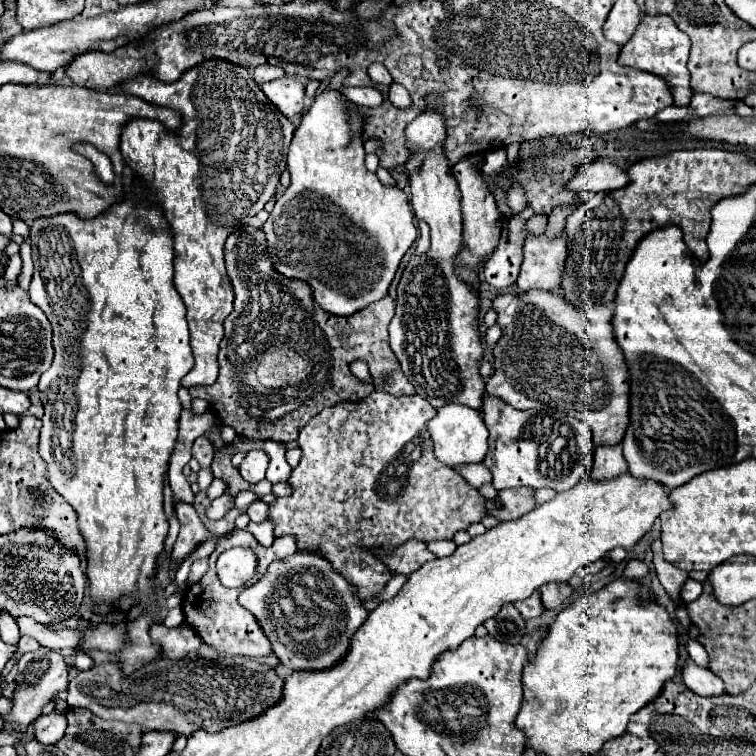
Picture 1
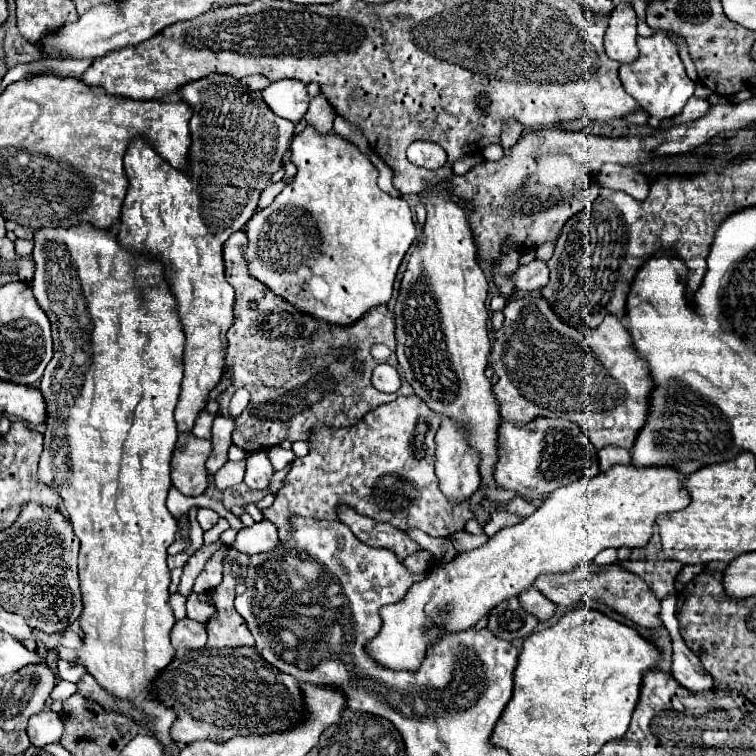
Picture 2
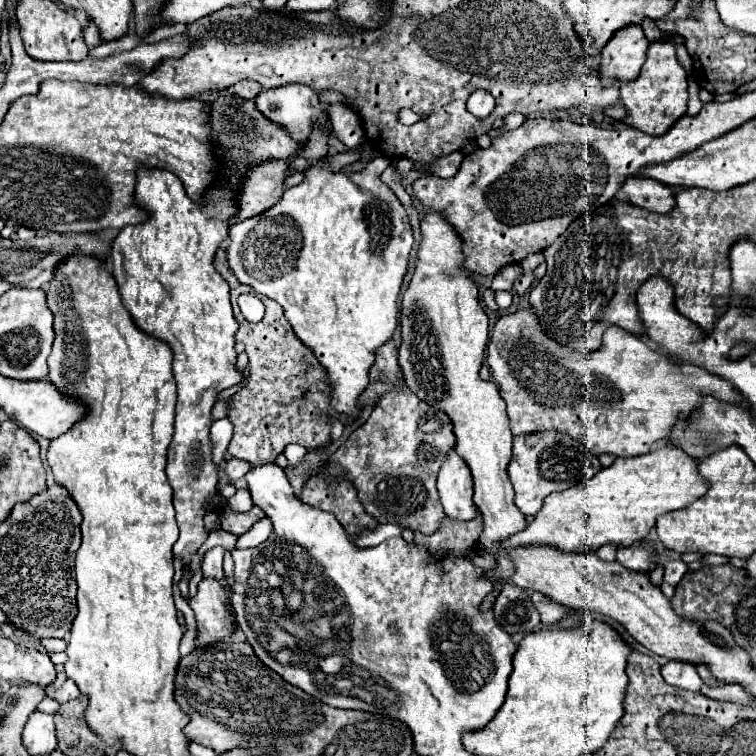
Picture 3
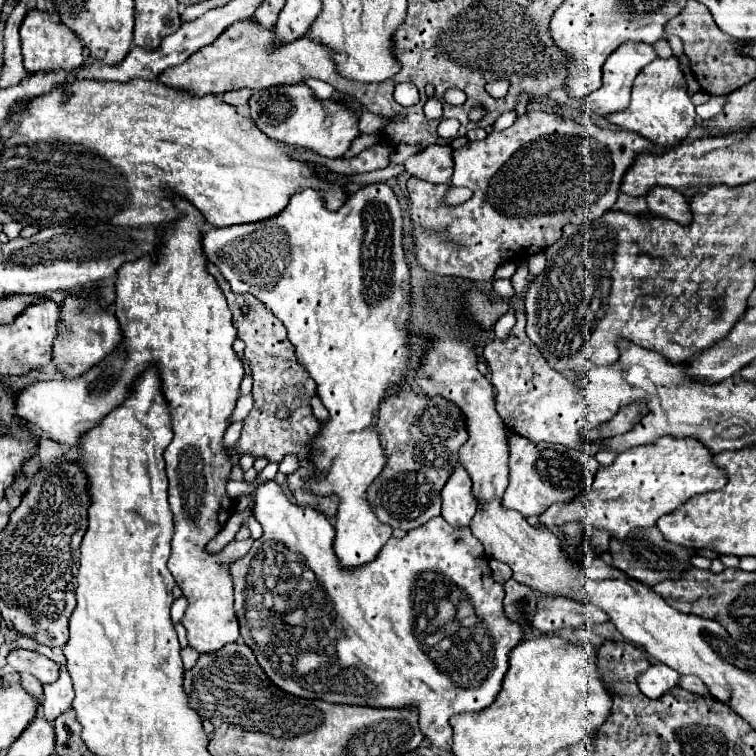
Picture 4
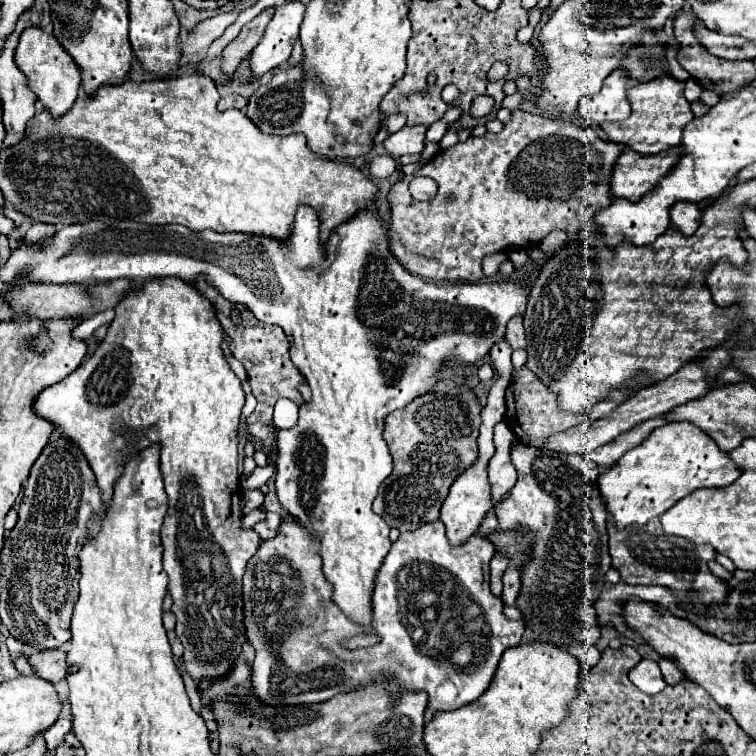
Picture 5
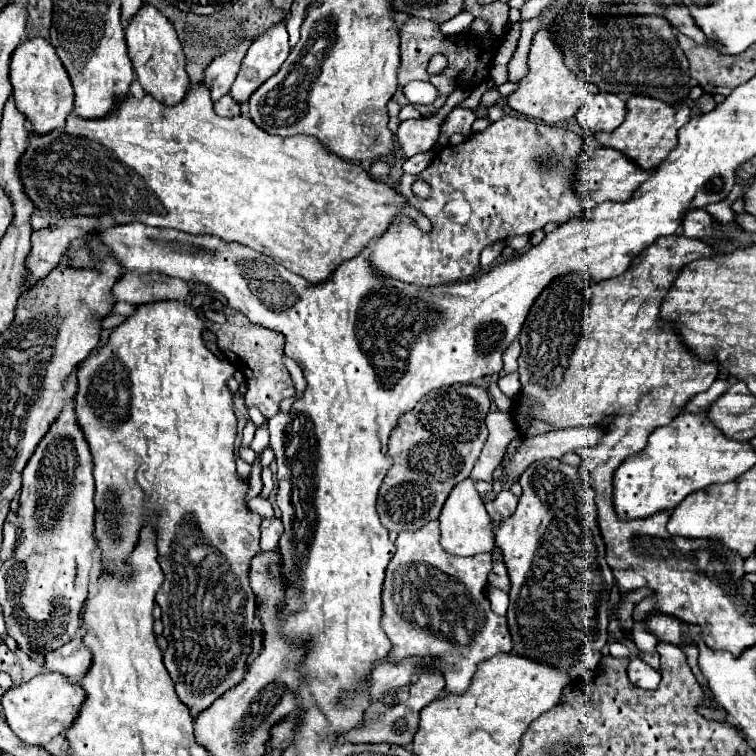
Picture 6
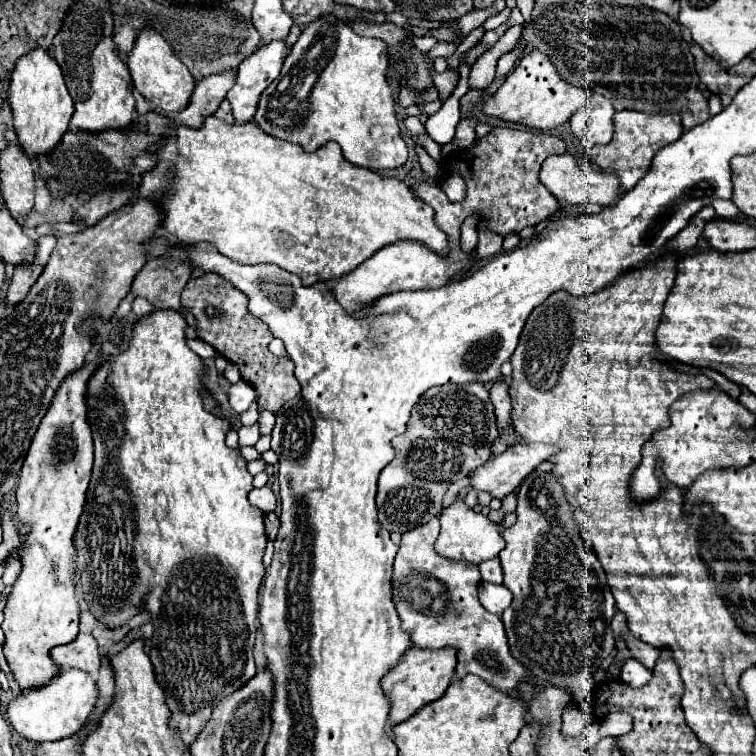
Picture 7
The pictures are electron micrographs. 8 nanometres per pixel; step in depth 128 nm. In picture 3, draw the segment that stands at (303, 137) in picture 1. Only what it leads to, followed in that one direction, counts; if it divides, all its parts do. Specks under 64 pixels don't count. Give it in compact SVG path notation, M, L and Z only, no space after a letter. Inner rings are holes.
M326 158L312 162L310 168L304 170L304 180L298 186L292 186L288 190L284 190L284 196L280 198L280 202L276 202L272 208L260 212L260 216L248 218L248 220L238 220L230 226L230 240L226 244L226 252L228 252L228 264L230 270L236 274L236 278L242 284L250 284L258 294L264 294L272 300L276 300L284 312L288 322L292 324L296 336L316 352L316 358L320 360L320 364L328 370L328 382L332 384L332 406L338 412L344 414L354 414L356 412L356 404L358 404L358 396L360 392L364 392L364 388L368 386L368 370L374 362L374 352L378 346L382 346L386 340L390 340L394 336L396 324L398 324L398 294L400 294L400 284L402 278L406 274L406 266L408 266L408 256L412 250L412 226L408 222L406 210L400 204L400 200L394 196L394 192L380 180L382 172L390 166L388 158L374 158L364 170L360 172L332 172L330 170L330 162Z

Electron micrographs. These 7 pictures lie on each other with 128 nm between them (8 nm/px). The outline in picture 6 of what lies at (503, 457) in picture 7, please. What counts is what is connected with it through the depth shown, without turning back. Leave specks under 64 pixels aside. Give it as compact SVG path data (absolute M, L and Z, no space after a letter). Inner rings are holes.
M600 424L594 428L564 428L554 430L546 434L538 434L534 438L524 438L516 454L512 456L510 464L504 468L504 474L510 478L516 478L532 464L534 460L542 458L562 458L568 452L576 452L580 448L588 448L600 442L604 432L608 430L608 424Z

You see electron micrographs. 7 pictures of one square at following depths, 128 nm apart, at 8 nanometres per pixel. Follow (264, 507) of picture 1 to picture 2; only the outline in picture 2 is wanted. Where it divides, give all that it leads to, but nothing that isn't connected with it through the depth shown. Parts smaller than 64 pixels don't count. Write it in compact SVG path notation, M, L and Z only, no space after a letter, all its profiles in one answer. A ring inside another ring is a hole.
M267 520L238 531L232 547L249 555L273 550L279 543L276 526Z

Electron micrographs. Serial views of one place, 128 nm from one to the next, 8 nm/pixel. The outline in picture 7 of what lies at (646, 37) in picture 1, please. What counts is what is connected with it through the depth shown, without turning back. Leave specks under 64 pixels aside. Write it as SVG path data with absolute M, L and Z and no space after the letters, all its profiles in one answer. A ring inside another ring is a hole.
M622 110L614 114L614 138L606 146L596 146L588 150L588 156L594 158L594 162L608 172L616 172L622 182L622 192L628 192L628 188L636 186L640 176L648 172L652 164L652 156L672 140L678 140L684 132L680 116L656 116L636 110Z

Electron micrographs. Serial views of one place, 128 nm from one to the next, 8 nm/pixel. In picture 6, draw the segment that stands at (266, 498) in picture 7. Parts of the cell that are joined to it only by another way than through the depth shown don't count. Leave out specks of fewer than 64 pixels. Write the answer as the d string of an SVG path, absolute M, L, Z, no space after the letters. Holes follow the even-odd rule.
M262 496L250 500L250 502L248 502L248 508L250 508L252 512L256 512L260 518L272 518L272 516L274 516L274 510L272 510L270 502L264 500Z

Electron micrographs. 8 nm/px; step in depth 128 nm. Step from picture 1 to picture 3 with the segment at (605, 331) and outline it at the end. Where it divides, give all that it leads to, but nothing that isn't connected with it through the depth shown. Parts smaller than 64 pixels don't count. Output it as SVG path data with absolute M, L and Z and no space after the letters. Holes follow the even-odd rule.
M532 308L506 314L496 322L488 344L486 362L492 370L492 378L500 388L500 396L508 404L508 418L514 436L554 428L580 440L594 456L610 452L622 458L632 458L650 452L652 444L668 438L672 424L700 406L702 396L706 394L712 394L726 402L744 404L740 392L730 382L712 376L710 372L704 372L696 366L672 364L668 356L660 354L638 336L616 326L606 328L602 348L598 348L590 356L580 356L580 352L556 344L556 340L546 336Z

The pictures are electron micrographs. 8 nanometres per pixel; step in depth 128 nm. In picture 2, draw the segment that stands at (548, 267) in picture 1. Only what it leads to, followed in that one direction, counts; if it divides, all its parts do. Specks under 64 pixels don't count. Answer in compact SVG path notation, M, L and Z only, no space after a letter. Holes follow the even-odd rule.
M534 260L530 264L520 266L514 276L516 288L526 290L526 292L542 290L544 284L548 284L548 280L550 280L550 272L548 272L548 266L544 260Z

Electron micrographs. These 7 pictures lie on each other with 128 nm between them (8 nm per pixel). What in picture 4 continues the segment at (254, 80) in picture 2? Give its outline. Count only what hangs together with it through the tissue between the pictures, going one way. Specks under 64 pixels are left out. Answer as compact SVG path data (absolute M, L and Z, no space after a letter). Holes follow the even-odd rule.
M242 88L242 90L230 90L224 94L224 102L232 104L232 106L242 106L250 100L252 96L252 90L250 88Z

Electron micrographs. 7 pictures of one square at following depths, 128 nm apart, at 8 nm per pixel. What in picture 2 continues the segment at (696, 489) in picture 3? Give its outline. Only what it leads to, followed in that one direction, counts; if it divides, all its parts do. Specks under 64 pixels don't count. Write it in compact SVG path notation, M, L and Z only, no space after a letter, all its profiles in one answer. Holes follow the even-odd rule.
M612 466L608 472L600 472L594 478L576 480L560 490L554 490L546 502L520 524L502 528L480 548L458 554L452 562L438 564L430 570L420 582L414 582L406 596L390 606L380 608L382 628L366 644L366 652L376 660L376 664L392 670L410 670L420 668L426 650L432 644L438 644L442 632L464 632L472 628L480 618L492 612L496 604L520 596L526 592L534 580L542 574L560 574L572 572L580 562L594 560L598 552L606 548L640 548L646 546L652 536L652 526L658 514L668 514L682 510L690 504L688 492L682 488L682 476L672 468L634 468L634 466Z

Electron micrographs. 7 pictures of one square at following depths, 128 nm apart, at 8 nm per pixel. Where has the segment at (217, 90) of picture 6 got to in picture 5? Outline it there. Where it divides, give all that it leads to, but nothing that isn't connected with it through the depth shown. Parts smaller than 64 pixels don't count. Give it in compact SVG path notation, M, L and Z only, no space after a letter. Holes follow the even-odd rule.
M266 8L262 10L252 22L248 22L242 32L224 48L224 72L232 74L234 68L240 64L240 60L244 60L244 56L248 56L252 52L252 48L260 42L260 36L264 34L264 28L268 26L268 22L274 16L274 8Z

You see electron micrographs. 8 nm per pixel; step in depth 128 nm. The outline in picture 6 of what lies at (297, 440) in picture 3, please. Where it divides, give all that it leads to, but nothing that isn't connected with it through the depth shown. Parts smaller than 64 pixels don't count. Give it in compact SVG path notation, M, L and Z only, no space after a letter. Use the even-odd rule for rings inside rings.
M232 310L232 314L228 314L226 318L228 320L224 324L224 330L216 332L218 346L228 356L228 360L234 364L234 368L238 368L246 378L246 384L248 384L248 390L244 394L246 406L258 408L264 416L274 416L276 404L280 404L280 400L284 400L284 398L294 396L294 384L292 384L290 372L286 370L286 366L282 362L286 340L280 332L252 324L240 312Z

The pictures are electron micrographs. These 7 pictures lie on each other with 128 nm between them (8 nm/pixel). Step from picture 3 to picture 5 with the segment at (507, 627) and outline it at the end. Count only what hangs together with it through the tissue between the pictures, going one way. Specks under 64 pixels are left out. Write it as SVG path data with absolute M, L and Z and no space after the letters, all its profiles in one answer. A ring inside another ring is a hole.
M508 566L508 570L504 572L504 592L502 592L502 600L506 606L514 606L516 600L518 600L518 594L520 594L520 584L522 584L522 576L520 576L520 570L516 566Z

